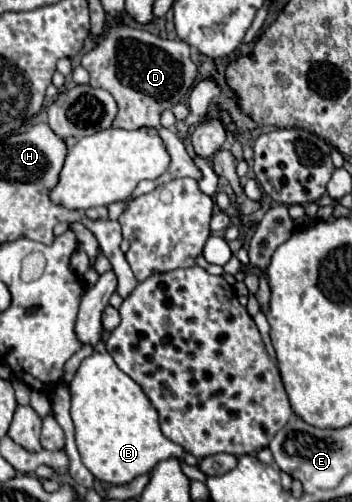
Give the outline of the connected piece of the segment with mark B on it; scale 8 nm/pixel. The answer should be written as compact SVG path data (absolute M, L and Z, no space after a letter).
M92 353L82 361L70 383L70 397L76 447L82 463L96 479L110 485L126 485L170 457L182 457L190 465L196 465L194 457L186 455L180 445L162 435L156 409L150 405L140 385L120 371L108 353Z

